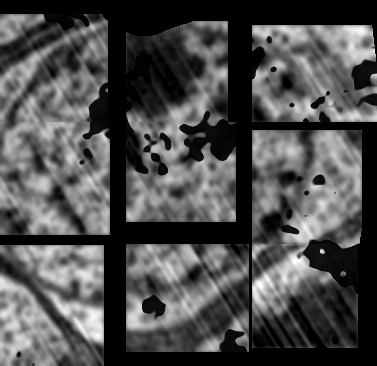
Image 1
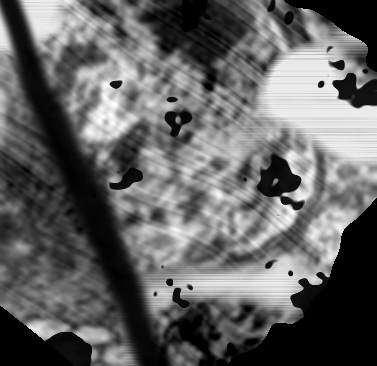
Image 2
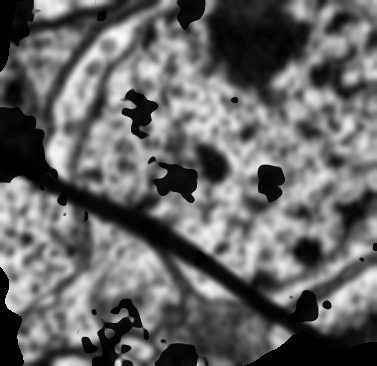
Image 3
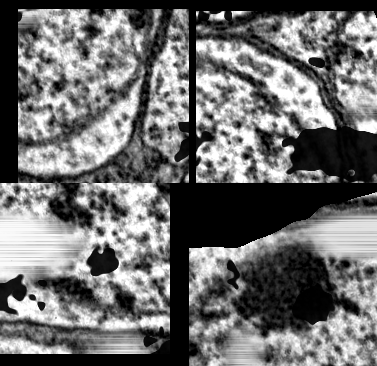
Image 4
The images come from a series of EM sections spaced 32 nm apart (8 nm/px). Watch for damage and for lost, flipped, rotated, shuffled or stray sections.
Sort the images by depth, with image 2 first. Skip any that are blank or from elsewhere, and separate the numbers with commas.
2, 4, 1, 3

